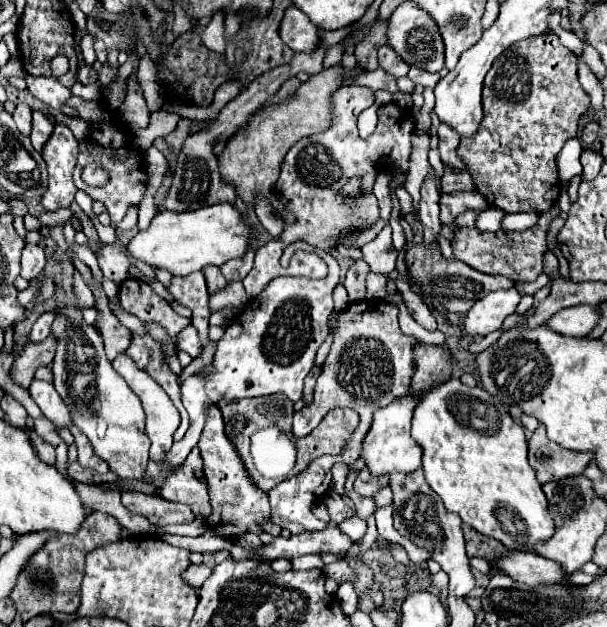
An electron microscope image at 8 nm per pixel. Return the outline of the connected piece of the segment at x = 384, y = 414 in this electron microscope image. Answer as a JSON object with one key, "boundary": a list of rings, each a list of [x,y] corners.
{"boundary":[[[406,395],[392,401],[392,405],[378,409],[374,413],[374,423],[372,423],[372,429],[368,431],[368,437],[364,439],[364,453],[362,453],[372,475],[378,477],[384,473],[394,473],[394,471],[412,473],[422,467],[422,447],[410,437],[410,421],[412,421],[412,413],[418,401],[420,397],[416,399],[416,397]]]}

